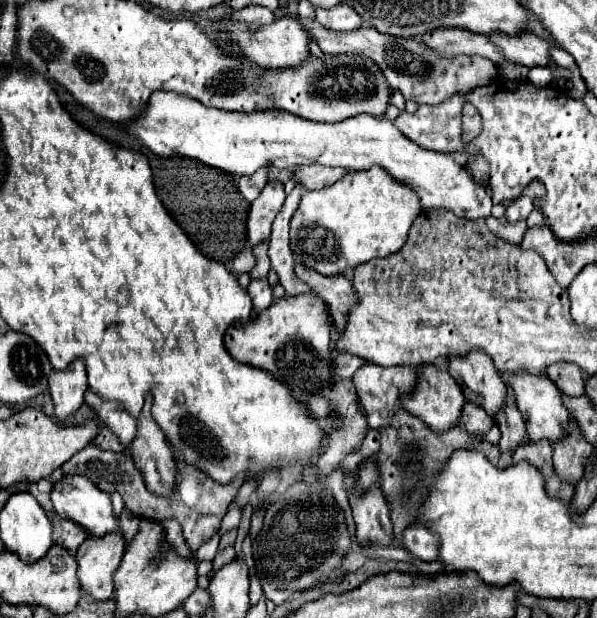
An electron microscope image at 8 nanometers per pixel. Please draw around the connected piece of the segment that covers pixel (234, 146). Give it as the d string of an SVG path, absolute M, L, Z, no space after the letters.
M154 91L146 103L146 107L130 119L130 123L124 127L128 135L140 141L140 145L148 147L158 157L188 157L202 161L210 167L218 167L226 173L234 175L250 175L260 167L278 167L278 169L294 169L300 165L330 165L330 167L344 167L348 171L366 171L374 165L382 167L386 173L390 173L396 181L410 187L418 193L420 203L424 209L430 207L448 207L458 217L466 219L486 219L490 217L492 199L486 187L478 185L472 177L472 171L468 167L456 165L454 159L446 153L434 153L418 147L416 143L410 143L390 121L382 121L370 115L356 115L352 119L346 119L342 123L326 125L326 123L312 123L306 119L300 119L292 113L230 113L220 109L208 109L196 99L188 95L178 93L166 93L166 91Z

